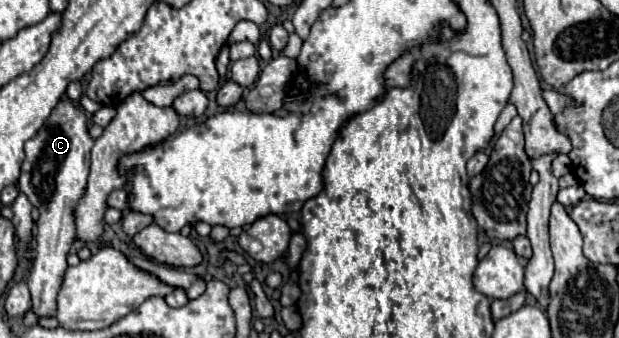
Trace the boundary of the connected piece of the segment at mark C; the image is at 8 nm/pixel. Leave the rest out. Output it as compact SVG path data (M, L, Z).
M62 99L46 125L38 131L34 139L30 139L26 159L22 163L22 175L18 179L20 191L30 199L34 207L40 209L40 217L36 221L38 227L38 257L34 261L32 273L28 277L28 287L32 293L32 309L38 317L54 317L56 315L56 295L68 267L66 255L76 241L76 207L80 197L86 191L86 179L90 169L90 149L92 137L86 129L84 111L74 107L70 99Z

